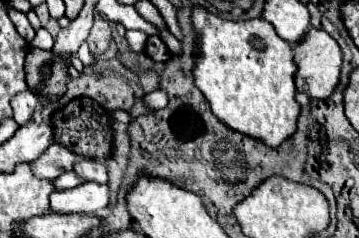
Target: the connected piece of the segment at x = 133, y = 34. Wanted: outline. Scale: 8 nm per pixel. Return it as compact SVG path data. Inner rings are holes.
M128 30L126 32L126 38L128 38L128 44L134 52L142 52L144 50L144 44L146 44L146 34L144 32L138 32L138 30Z

